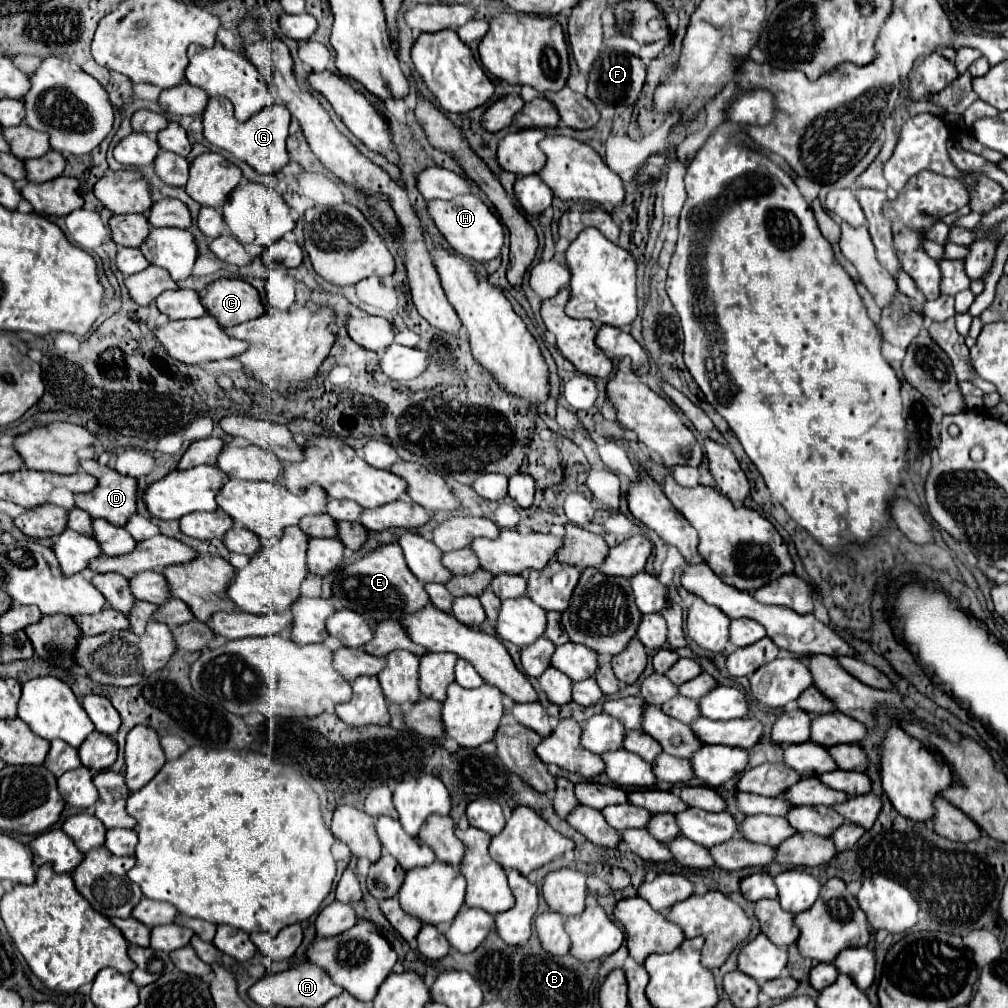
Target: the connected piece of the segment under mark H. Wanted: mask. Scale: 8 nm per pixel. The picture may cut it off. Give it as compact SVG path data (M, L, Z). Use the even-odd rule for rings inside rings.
M463 194L451 200L427 200L427 212L431 220L435 222L437 230L441 232L441 236L449 242L449 246L459 256L465 256L477 262L489 262L499 254L503 246L503 238L505 238L503 226L481 198L473 194Z

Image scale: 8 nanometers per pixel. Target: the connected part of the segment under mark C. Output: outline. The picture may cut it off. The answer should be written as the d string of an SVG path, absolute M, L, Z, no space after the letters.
M233 278L211 282L207 286L207 296L203 296L201 302L207 314L213 316L223 328L237 326L265 314L259 292L251 284Z

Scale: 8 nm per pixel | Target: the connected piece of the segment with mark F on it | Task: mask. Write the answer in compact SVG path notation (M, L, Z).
M603 48L597 56L597 60L591 66L589 72L589 86L585 96L597 106L621 106L621 104L635 104L637 96L645 84L645 64L641 58L629 54L629 52L619 52L615 48Z

